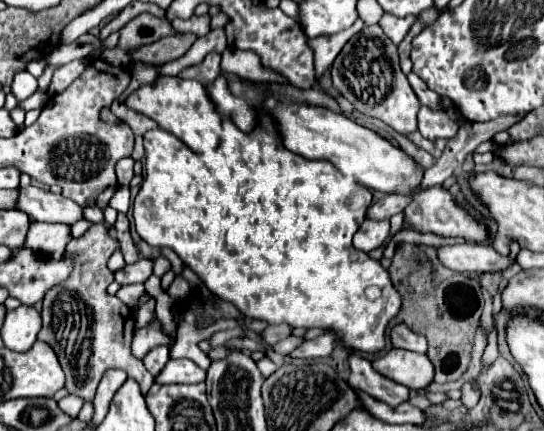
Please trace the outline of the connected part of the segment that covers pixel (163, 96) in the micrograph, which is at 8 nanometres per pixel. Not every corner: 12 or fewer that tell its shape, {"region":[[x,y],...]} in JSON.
{"region":[[160,75],[126,105],[208,153],[220,113],[206,87]]}

